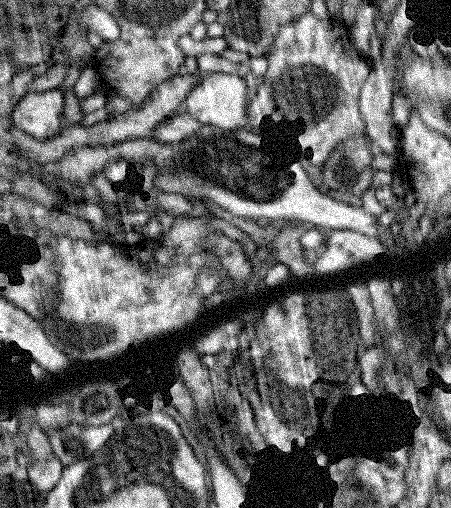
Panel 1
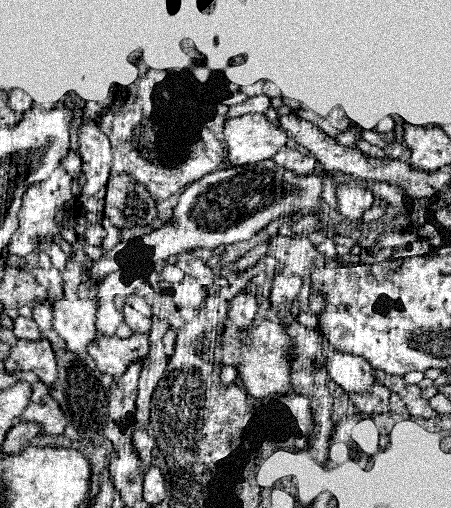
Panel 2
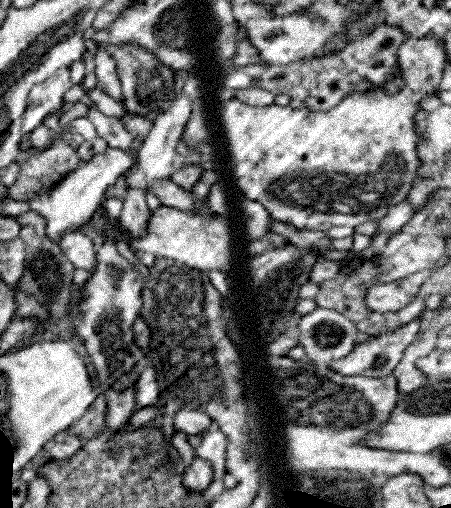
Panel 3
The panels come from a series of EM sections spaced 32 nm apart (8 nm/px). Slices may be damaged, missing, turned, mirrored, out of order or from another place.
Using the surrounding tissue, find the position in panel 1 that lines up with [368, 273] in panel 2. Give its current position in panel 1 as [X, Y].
[155, 260]

